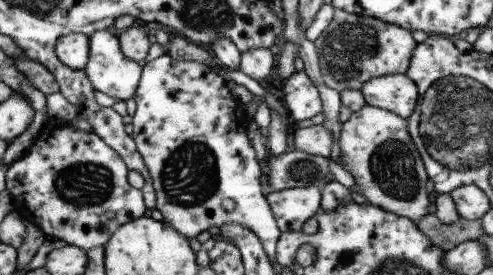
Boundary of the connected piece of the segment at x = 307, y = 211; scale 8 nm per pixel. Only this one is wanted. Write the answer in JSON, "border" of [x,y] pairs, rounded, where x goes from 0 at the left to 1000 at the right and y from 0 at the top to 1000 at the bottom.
{"border":[[[643,676],[594,680],[572,695],[542,695],[542,735],[570,847],[606,844],[615,815],[651,760],[653,698]]]}

